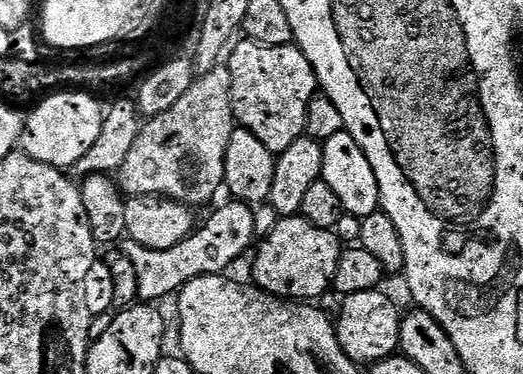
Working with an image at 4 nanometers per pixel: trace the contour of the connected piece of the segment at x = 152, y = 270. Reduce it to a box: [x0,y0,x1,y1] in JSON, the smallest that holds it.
[123,200,257,303]

